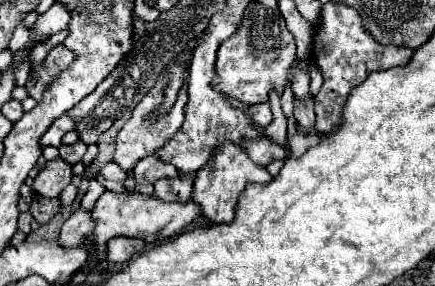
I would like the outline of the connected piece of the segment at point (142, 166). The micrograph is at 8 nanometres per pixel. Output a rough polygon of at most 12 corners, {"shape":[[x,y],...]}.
{"shape":[[158,155],[140,159],[132,173],[138,183],[176,175],[172,163]]}

